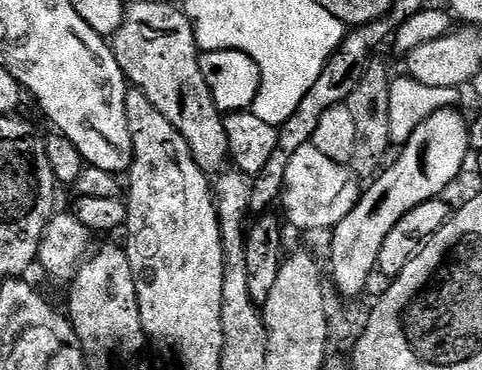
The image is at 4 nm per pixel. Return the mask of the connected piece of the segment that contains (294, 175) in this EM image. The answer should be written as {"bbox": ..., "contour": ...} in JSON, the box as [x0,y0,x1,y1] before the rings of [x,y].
{"bbox":[280,145,363,231],"contour":[[[307,145],[296,149],[296,153],[292,153],[292,161],[288,161],[288,173],[284,177],[284,189],[280,203],[281,206],[286,206],[284,219],[289,226],[291,223],[292,226],[299,227],[302,231],[322,231],[325,227],[333,229],[340,221],[344,221],[344,217],[348,217],[348,213],[352,213],[352,209],[358,204],[362,192],[363,188],[360,186],[358,176],[347,164],[332,161],[332,157],[324,157],[320,149]]]}

